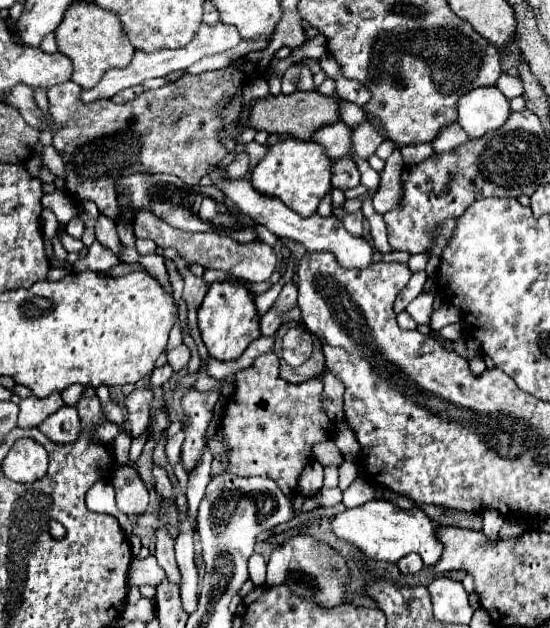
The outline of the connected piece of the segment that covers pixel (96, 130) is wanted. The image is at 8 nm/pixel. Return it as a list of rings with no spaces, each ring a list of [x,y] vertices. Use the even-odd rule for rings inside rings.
[[[229,68],[227,72],[229,72],[229,74],[227,74],[229,80],[217,80],[217,82],[213,82],[213,80],[215,80],[213,74],[205,74],[203,80],[201,80],[201,76],[183,74],[179,80],[169,82],[169,84],[165,84],[165,86],[161,86],[161,88],[155,88],[155,90],[145,90],[141,96],[137,96],[135,100],[129,100],[129,102],[125,102],[125,104],[115,104],[113,100],[95,100],[95,102],[91,102],[91,104],[85,104],[85,102],[81,102],[81,98],[79,98],[81,88],[79,88],[75,82],[71,82],[71,80],[69,80],[69,82],[63,82],[63,84],[57,84],[55,88],[49,88],[49,90],[47,90],[47,96],[49,96],[49,112],[51,112],[53,122],[55,122],[53,146],[55,146],[55,150],[57,150],[57,152],[63,156],[63,160],[65,160],[65,186],[67,186],[69,196],[73,198],[73,202],[75,202],[75,204],[95,202],[97,208],[99,208],[99,214],[115,220],[115,216],[119,216],[119,200],[117,200],[117,196],[115,196],[115,180],[119,180],[119,176],[131,176],[133,172],[143,172],[143,174],[161,174],[161,172],[163,172],[163,174],[175,174],[177,178],[181,178],[181,180],[187,182],[189,186],[197,186],[199,180],[207,174],[207,168],[213,168],[215,164],[221,162],[223,156],[227,156],[227,150],[225,150],[225,148],[221,146],[221,142],[219,142],[221,114],[217,112],[215,106],[217,106],[219,98],[233,98],[233,96],[243,88],[243,84],[245,84],[245,74],[243,74],[243,72],[239,72],[239,70],[235,70],[235,68]]]

